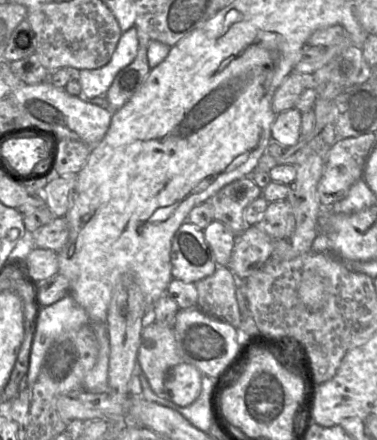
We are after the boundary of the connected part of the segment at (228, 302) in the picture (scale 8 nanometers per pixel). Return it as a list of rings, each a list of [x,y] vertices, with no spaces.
[[[218,266],[214,274],[196,283],[197,307],[204,313],[223,320],[235,328],[241,322],[236,298],[238,279],[227,266]]]

